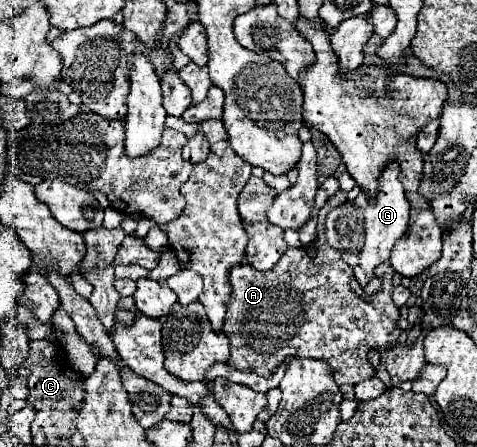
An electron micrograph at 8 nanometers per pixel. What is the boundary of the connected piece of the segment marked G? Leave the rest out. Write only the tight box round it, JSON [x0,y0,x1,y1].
[326,161,410,285]

